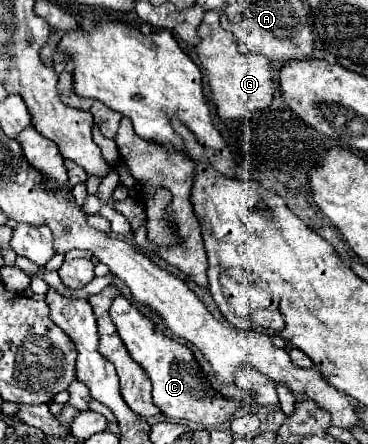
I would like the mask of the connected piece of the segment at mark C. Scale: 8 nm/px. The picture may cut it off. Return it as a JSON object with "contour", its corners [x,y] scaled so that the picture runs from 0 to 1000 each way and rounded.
{"contour":[[[321,664],[304,678],[299,691],[299,714],[321,741],[321,755],[332,759],[342,786],[364,804],[370,818],[391,827],[402,849],[413,854],[418,867],[418,908],[424,917],[462,944],[489,944],[489,948],[527,948],[543,957],[603,957],[620,948],[647,921],[658,921],[658,903],[603,894],[587,876],[576,876],[565,849],[543,831],[538,813],[527,809],[522,791],[451,759],[440,745],[424,741],[418,723],[386,709],[342,669]]]}

